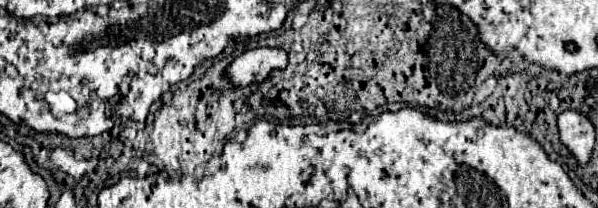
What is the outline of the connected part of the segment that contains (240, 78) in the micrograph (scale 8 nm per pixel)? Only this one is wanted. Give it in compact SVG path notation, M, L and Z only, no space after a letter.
M258 47L242 53L232 61L226 69L226 77L232 79L234 85L250 85L262 83L274 69L286 69L288 53L278 47Z

